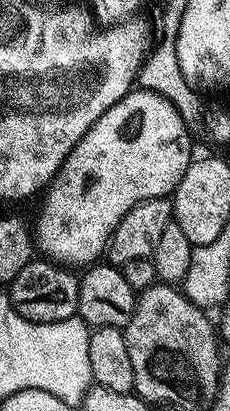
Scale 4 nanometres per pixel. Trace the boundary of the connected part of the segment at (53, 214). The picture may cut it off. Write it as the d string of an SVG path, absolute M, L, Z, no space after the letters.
M132 90L127 95L122 96L113 106L109 106L109 110L105 110L105 114L101 114L101 118L97 118L97 122L93 122L93 126L83 135L81 142L77 142L77 146L73 146L73 150L67 155L67 161L60 169L57 179L50 185L49 193L51 192L51 197L44 204L43 213L39 216L39 228L37 224L38 251L54 263L64 266L76 266L75 264L90 266L96 263L104 255L105 247L113 234L113 230L117 230L121 218L125 218L125 214L129 214L129 210L133 206L137 206L140 200L152 200L158 196L167 198L174 193L176 186L181 182L185 170L193 159L191 148L187 145L187 135L189 135L188 126L178 110L166 99L153 92Z

